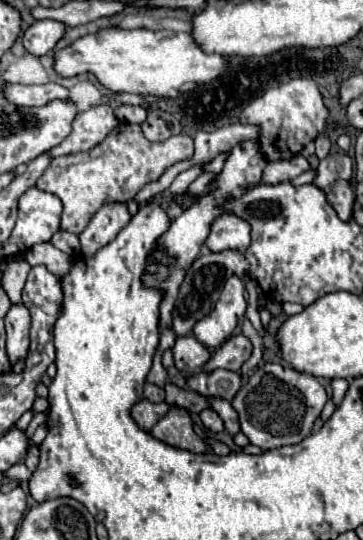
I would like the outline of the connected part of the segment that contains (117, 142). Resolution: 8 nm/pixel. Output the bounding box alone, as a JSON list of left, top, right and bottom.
[36,123,194,235]

